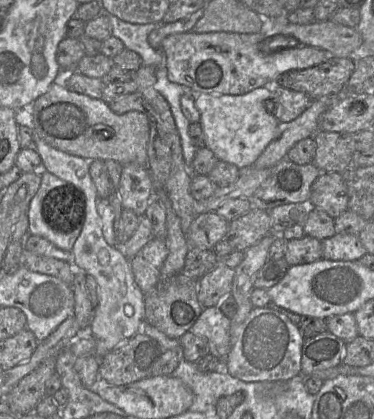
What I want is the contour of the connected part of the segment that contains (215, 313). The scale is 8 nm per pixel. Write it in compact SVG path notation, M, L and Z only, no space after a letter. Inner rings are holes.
M219 307L204 308L190 329L196 336L208 341L209 353L225 360L232 346L231 319Z

